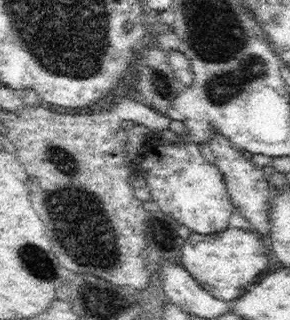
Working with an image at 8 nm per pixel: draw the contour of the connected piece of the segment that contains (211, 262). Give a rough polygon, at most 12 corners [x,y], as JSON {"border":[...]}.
{"border":[[235,227],[192,232],[181,264],[231,304],[267,268],[267,242]]}

